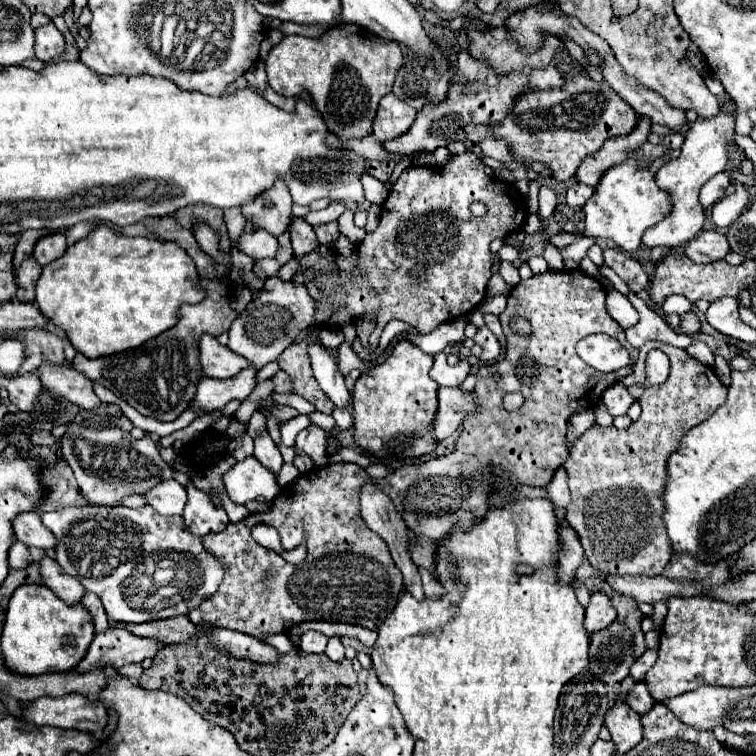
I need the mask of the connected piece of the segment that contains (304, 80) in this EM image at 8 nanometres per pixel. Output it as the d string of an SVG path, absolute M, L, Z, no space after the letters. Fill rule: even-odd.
M338 24L326 30L318 38L308 38L298 34L284 36L282 42L276 44L266 58L266 74L268 74L268 84L282 96L298 98L302 92L308 92L318 112L326 120L330 132L336 134L340 140L348 140L348 138L364 138L366 134L370 134L372 116L376 116L378 102L382 96L392 92L392 84L402 66L402 60L404 56L396 42L384 42L374 34L366 34L364 30L352 24L348 24L342 30L342 24Z

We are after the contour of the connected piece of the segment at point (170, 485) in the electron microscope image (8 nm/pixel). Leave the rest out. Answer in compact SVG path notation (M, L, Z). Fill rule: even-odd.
M162 480L154 488L150 488L146 494L142 494L142 498L158 514L174 516L174 514L182 514L184 510L186 488L180 486L176 480Z

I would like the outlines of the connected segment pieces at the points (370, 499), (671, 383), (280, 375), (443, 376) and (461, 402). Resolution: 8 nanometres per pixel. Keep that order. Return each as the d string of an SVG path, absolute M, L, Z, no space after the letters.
M366 484L362 488L362 494L360 494L360 512L362 512L362 518L366 520L368 528L372 528L376 534L380 534L380 538L386 540L388 548L390 548L390 554L392 554L392 560L394 564L400 568L402 576L404 576L404 586L406 590L416 596L416 600L422 600L424 598L424 590L422 590L422 580L420 580L420 574L418 574L418 568L416 564L412 562L412 556L410 556L410 546L408 546L408 528L406 527L404 520L392 500L382 490L378 490L376 486L372 484Z
M650 340L640 348L634 372L620 380L624 386L646 384L644 362L648 352L654 348L662 350L670 358L670 376L666 378L664 384L646 386L644 394L638 398L642 406L640 418L632 422L630 428L626 430L618 430L616 426L598 426L598 424L592 426L578 438L572 454L564 462L564 468L568 470L568 486L572 492L572 502L566 508L566 520L578 532L588 562L604 582L608 576L654 578L660 576L664 566L670 562L672 550L668 548L668 538L664 536L664 524L660 524L660 508L664 508L664 504L660 504L660 488L664 488L666 456L668 452L672 452L672 448L676 448L680 436L684 436L684 432L688 432L692 426L698 426L702 420L714 414L716 408L726 402L728 394L728 386L720 382L720 378L710 366L704 366L702 362L692 358L684 348L676 348L660 340Z
M278 370L276 376L272 376L272 382L274 382L274 390L280 392L280 394L290 394L292 392L292 384L290 384L288 374L284 370Z
M440 352L438 356L434 356L434 366L430 370L430 376L440 386L460 386L468 374L470 374L468 360L460 360L458 364L450 366L446 362L446 354L444 352Z
M440 388L438 390L438 410L430 428L434 440L444 440L454 434L462 420L472 412L472 394L460 392L460 388Z

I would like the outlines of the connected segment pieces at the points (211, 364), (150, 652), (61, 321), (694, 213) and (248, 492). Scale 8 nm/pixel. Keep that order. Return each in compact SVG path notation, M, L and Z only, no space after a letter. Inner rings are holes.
M210 334L200 336L198 348L200 348L202 372L210 378L222 378L222 380L232 378L246 366L246 360L242 356L236 356L228 346L220 344Z
M110 626L106 632L94 636L82 662L72 668L72 672L92 672L98 668L122 668L124 664L142 662L144 658L154 658L160 650L160 642L154 638L140 638L128 634L122 628Z
M100 224L86 238L68 246L58 260L46 264L36 284L36 304L40 312L54 326L62 328L70 344L88 358L102 358L142 346L176 324L178 306L182 302L196 304L200 300L204 300L204 290L198 284L196 266L176 242L118 236L106 224Z
M722 112L718 116L714 116L712 120L696 120L690 126L690 132L686 134L684 146L680 150L680 156L676 160L670 160L668 164L664 164L658 172L656 172L656 184L670 194L672 200L672 210L670 214L650 226L644 236L642 236L642 244L648 248L654 246L668 246L668 248L676 248L686 244L688 240L696 238L702 230L704 224L704 210L700 208L698 202L698 190L718 172L726 170L728 164L728 154L726 154L726 144L734 140L734 120L728 120L728 116L724 116Z
M248 456L240 462L236 462L224 476L224 488L228 498L234 504L246 504L256 500L258 496L264 496L266 500L272 500L280 486L276 486L276 478L272 472L268 472L264 466L258 464L254 456Z

